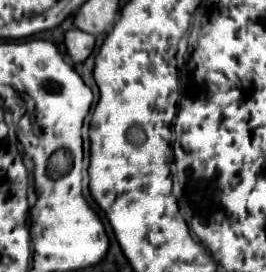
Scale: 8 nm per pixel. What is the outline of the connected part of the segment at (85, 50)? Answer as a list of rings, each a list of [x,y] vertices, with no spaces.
[[[72,28],[66,32],[64,44],[66,44],[66,50],[68,50],[72,62],[84,62],[92,54],[96,38],[88,32],[80,32],[78,28]]]

